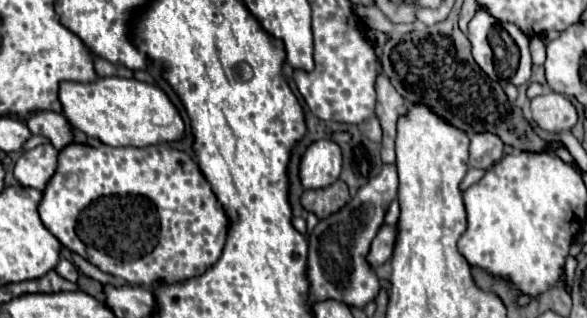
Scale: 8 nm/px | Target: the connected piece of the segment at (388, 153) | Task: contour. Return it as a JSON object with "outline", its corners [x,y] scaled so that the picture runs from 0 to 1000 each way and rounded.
{"outline":[[[647,157],[644,176],[644,239],[641,239],[641,371],[647,377],[654,434],[651,434],[651,509],[671,509],[671,434],[675,434],[675,377],[692,352],[692,327],[685,302],[678,302],[675,277],[658,252],[658,233],[647,208]]]}

